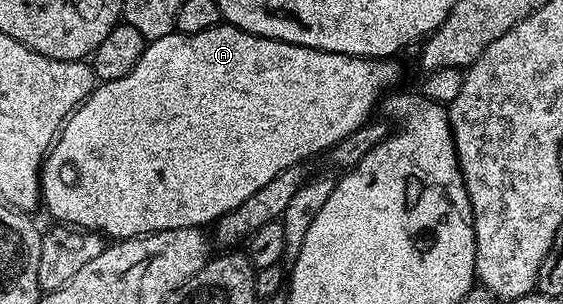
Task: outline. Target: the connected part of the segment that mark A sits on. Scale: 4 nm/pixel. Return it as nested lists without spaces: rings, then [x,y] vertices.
[[[217,25],[193,35],[173,33],[161,39],[151,40],[145,46],[138,65],[134,65],[134,69],[126,73],[126,77],[109,83],[101,82],[60,128],[60,134],[44,156],[44,166],[40,168],[43,210],[48,210],[56,218],[57,224],[74,227],[85,233],[95,233],[112,241],[133,239],[136,235],[149,235],[166,229],[207,228],[226,213],[238,209],[238,205],[242,205],[246,197],[258,193],[262,185],[274,181],[274,177],[278,177],[282,169],[290,169],[294,165],[304,163],[311,155],[320,155],[323,151],[324,154],[331,152],[336,144],[350,137],[354,129],[369,122],[371,115],[368,114],[375,110],[378,100],[385,92],[396,87],[394,85],[399,75],[400,67],[391,58],[362,59],[358,55],[316,51],[312,47],[251,35],[231,25]]]

